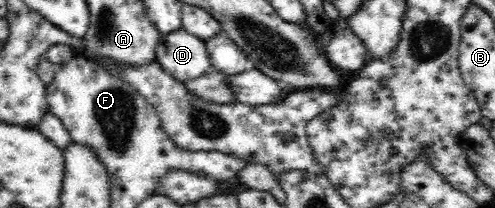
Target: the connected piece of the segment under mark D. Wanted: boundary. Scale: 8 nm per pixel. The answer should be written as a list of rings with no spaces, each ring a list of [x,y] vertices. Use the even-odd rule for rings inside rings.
[[[186,29],[163,33],[156,47],[157,61],[182,83],[211,71],[206,43]]]

